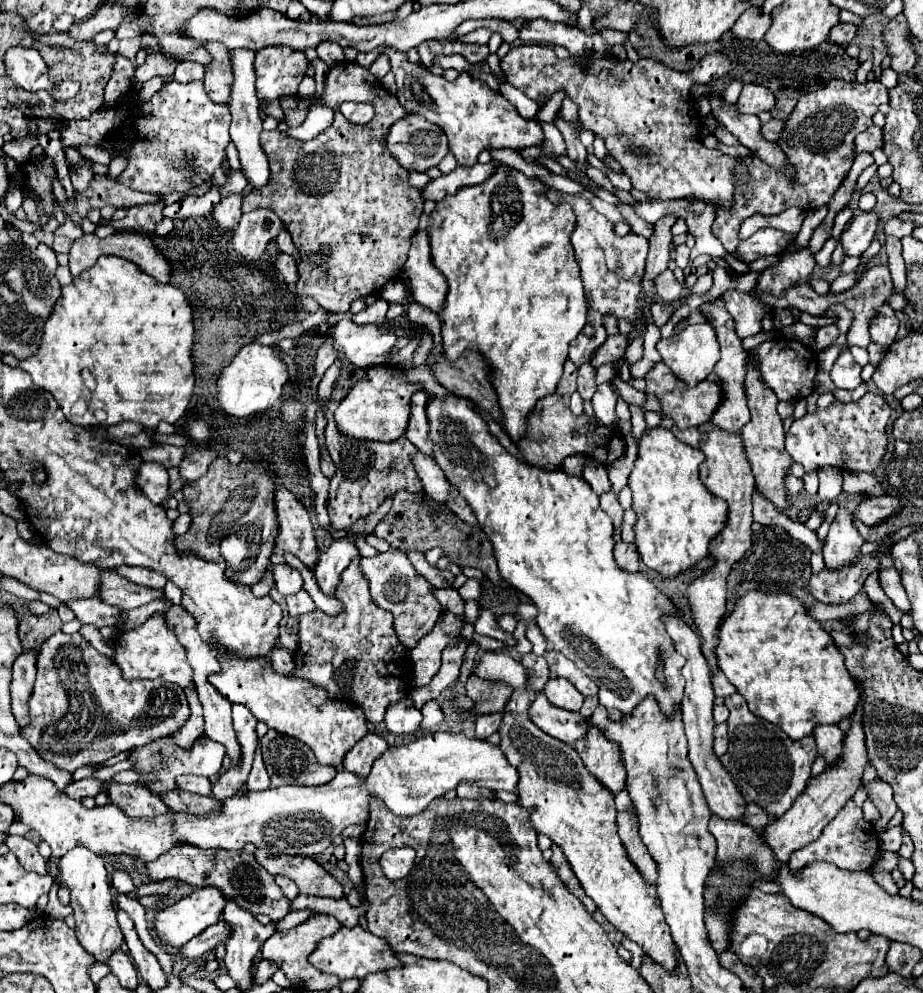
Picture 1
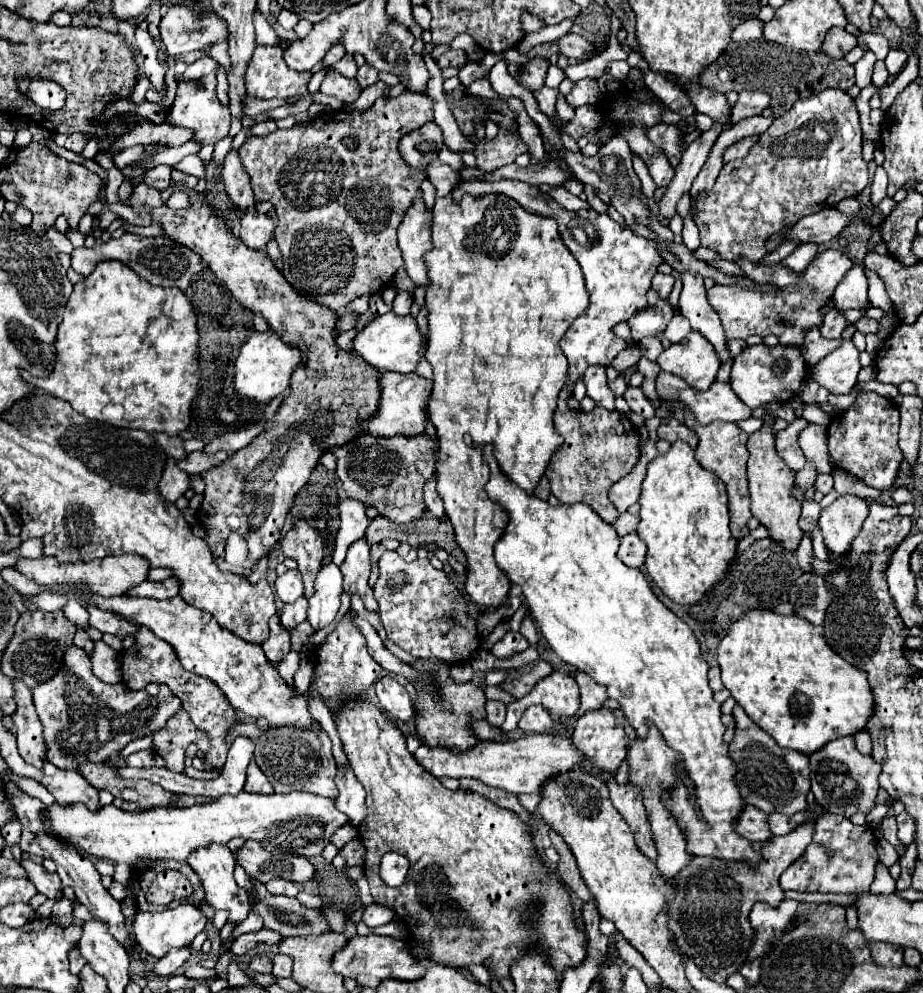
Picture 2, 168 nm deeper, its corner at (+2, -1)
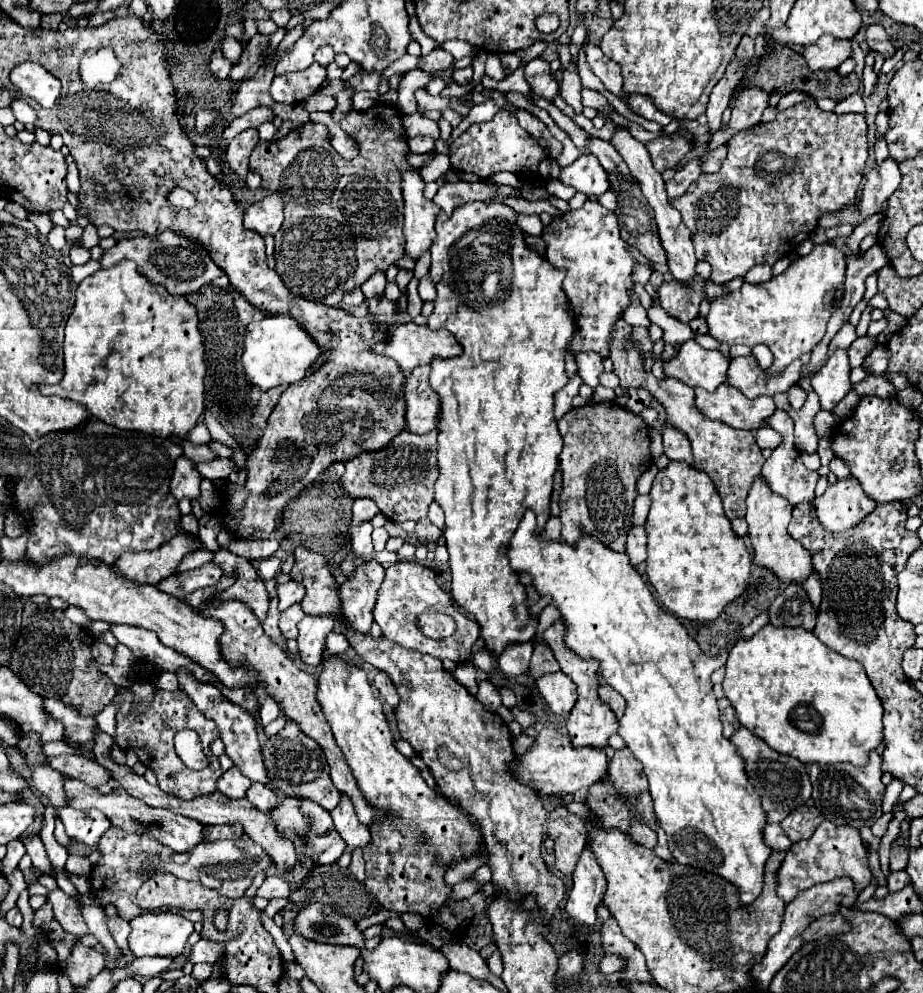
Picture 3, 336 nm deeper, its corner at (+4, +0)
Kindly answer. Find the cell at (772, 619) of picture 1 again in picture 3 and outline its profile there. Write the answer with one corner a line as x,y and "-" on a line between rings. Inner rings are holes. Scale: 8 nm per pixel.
766,624
750,640
740,640
728,654
724,694
736,710
736,718
772,750
794,756
802,764
848,762
866,766
870,750
882,744
882,704
866,672
856,660
844,658
824,646
804,628
774,628

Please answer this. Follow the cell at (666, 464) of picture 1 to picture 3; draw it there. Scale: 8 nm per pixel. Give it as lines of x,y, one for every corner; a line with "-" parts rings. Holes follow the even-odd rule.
670,462
658,472
650,490
652,508
646,522
646,576
670,614
694,620
716,620
750,584
750,552
730,528
712,480
684,462

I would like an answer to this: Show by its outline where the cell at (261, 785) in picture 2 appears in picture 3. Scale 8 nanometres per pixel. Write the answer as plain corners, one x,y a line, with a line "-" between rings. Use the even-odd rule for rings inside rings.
252,784
250,790
248,790
248,794
246,794
246,798
248,798
260,812
264,812
264,814
268,814
268,816
270,816
270,812
280,804
280,798
278,798
270,788
266,788
264,784

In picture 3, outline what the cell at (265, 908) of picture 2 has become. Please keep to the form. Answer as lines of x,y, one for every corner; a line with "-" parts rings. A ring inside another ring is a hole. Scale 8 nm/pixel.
312,902
294,920
294,932
308,940
334,944
334,946
356,946
364,948
364,934
358,930
352,918
338,914
332,906

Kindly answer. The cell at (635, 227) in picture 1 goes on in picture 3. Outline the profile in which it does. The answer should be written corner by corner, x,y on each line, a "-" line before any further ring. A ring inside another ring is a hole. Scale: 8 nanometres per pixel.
580,156
574,164
562,168
560,180
568,186
574,186
578,192
584,192
586,196
600,196
610,190
608,174
598,160
594,160
594,156

